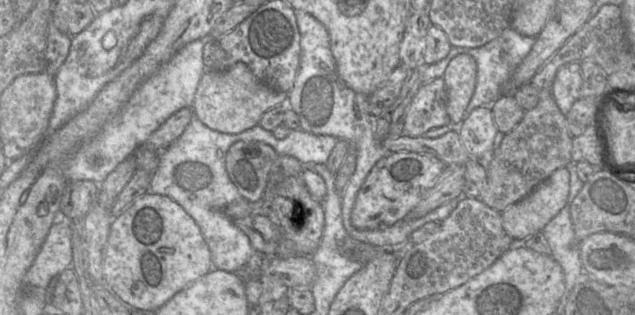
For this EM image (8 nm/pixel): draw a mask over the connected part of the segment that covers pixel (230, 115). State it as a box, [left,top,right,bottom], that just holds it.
[192,62,288,134]

